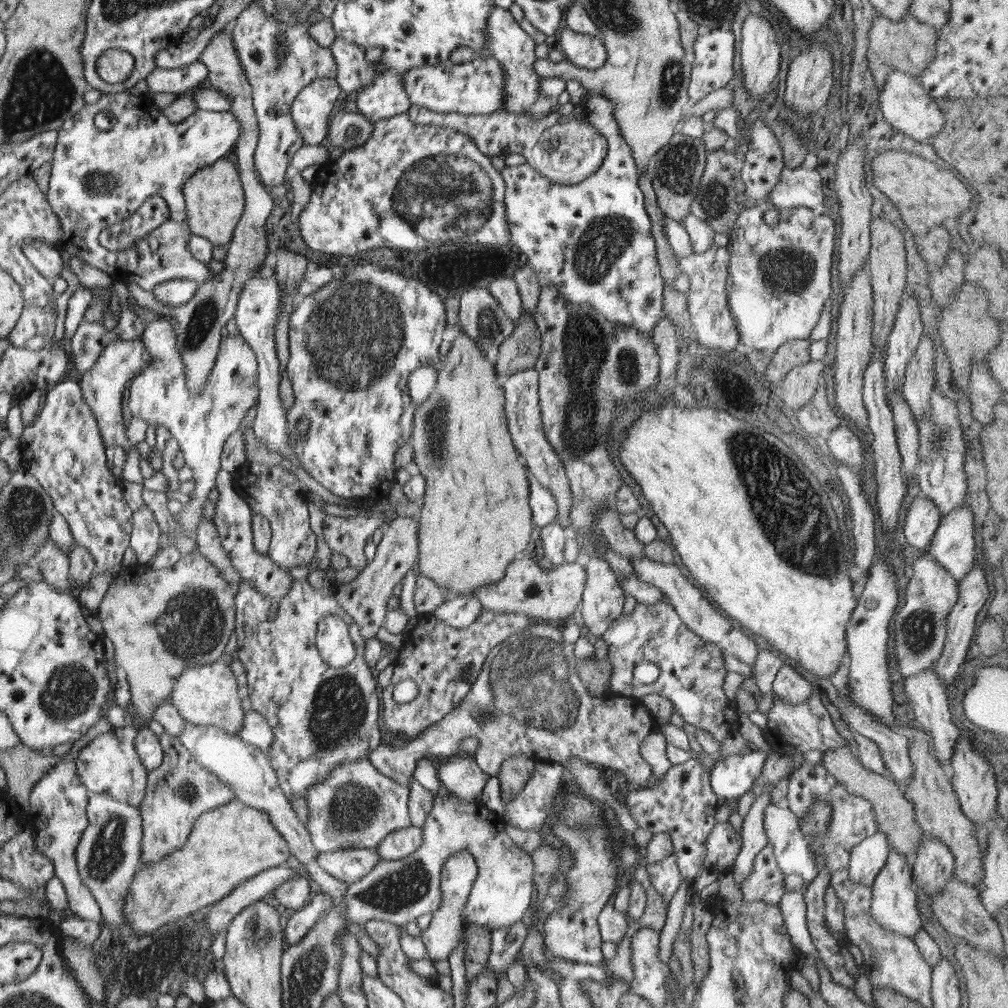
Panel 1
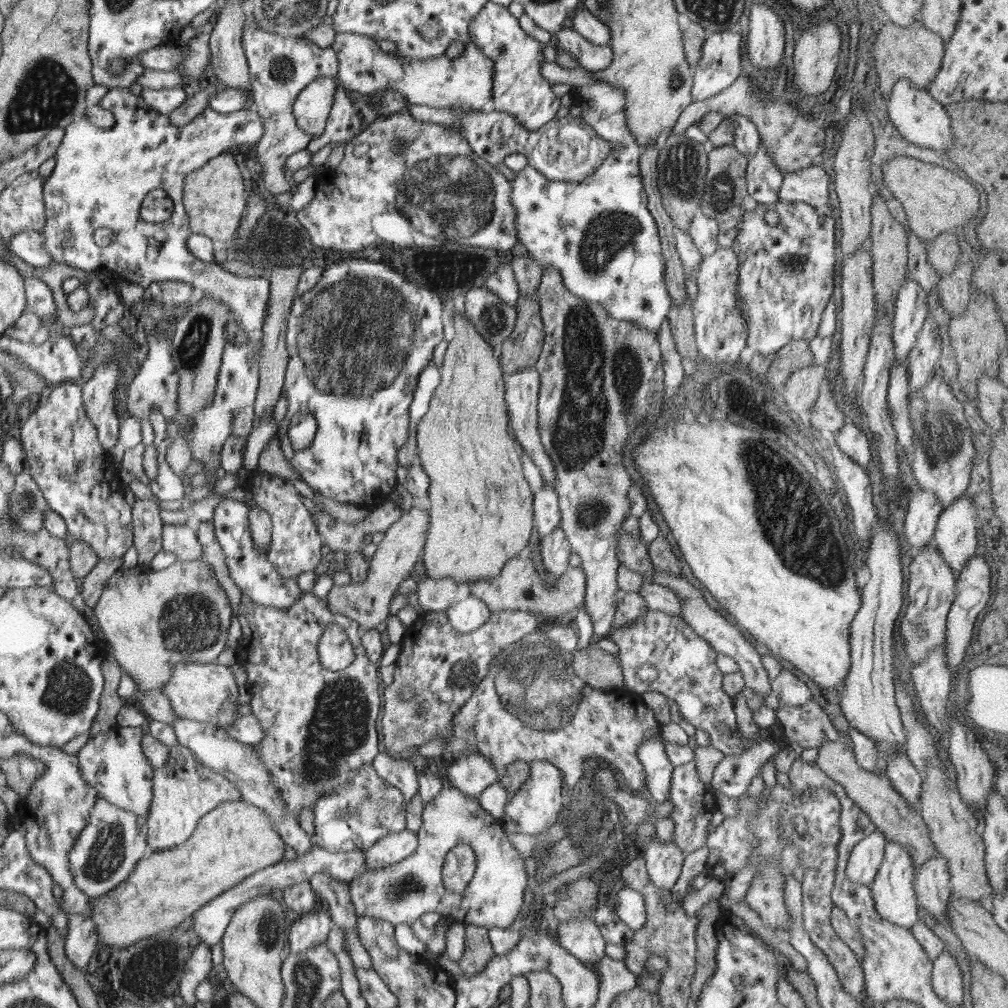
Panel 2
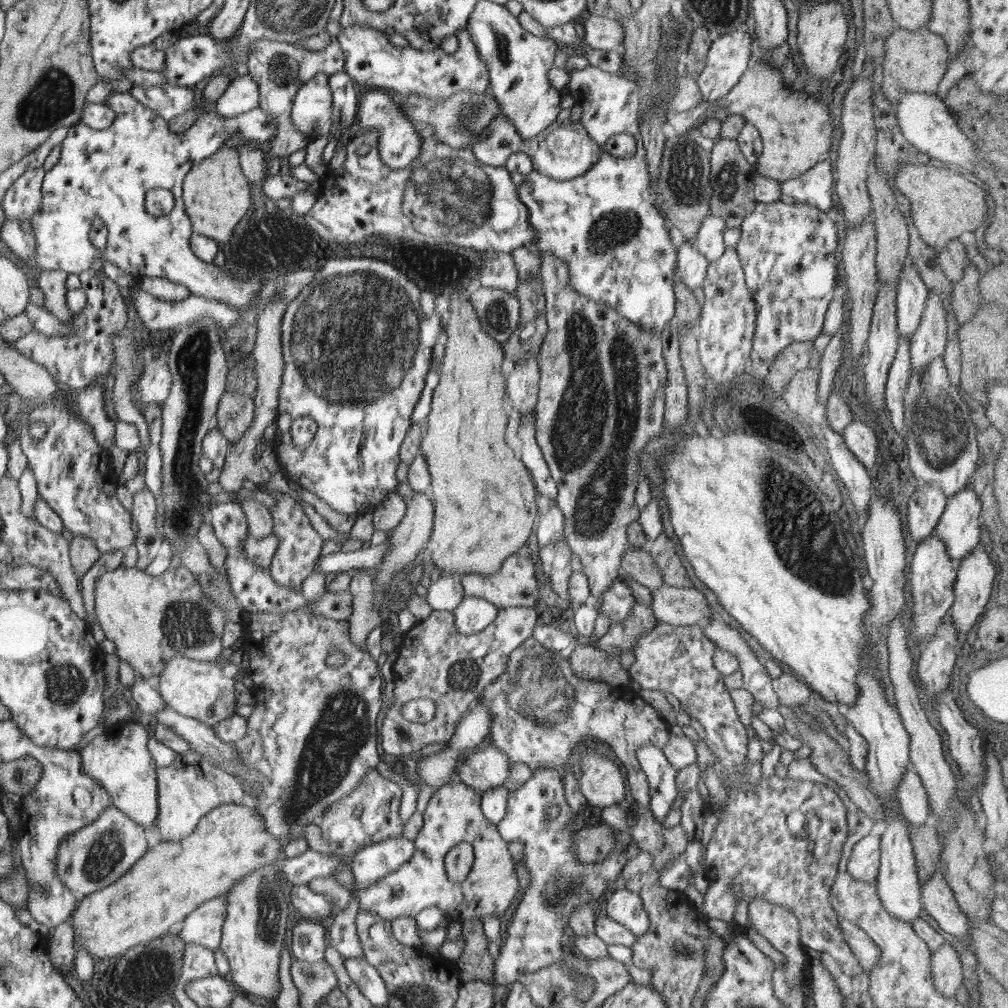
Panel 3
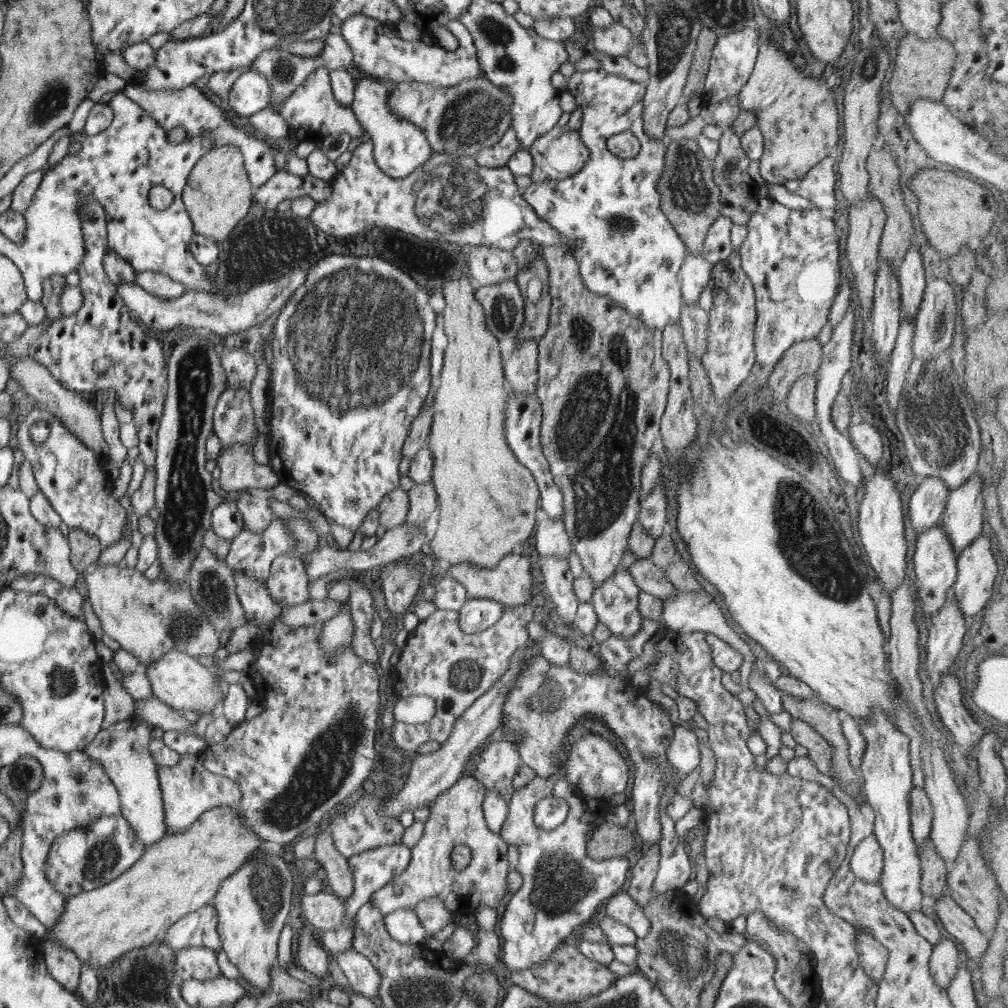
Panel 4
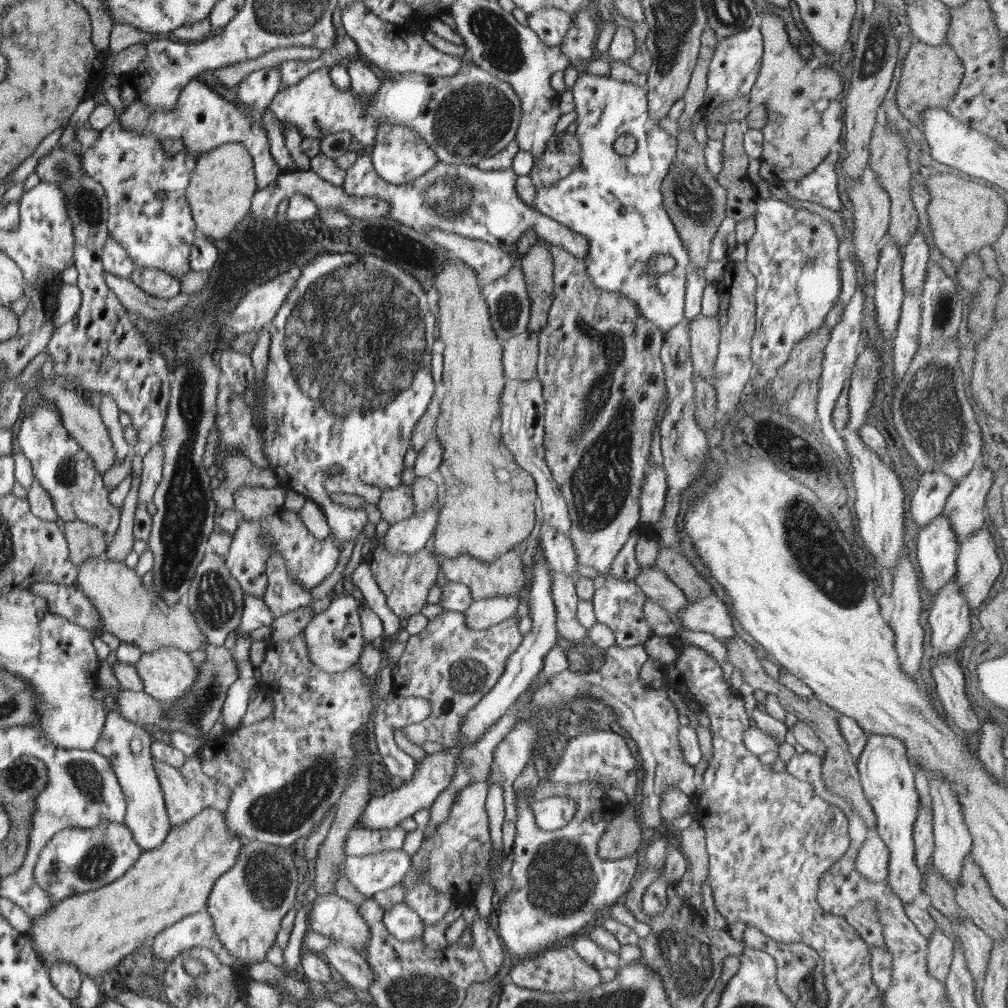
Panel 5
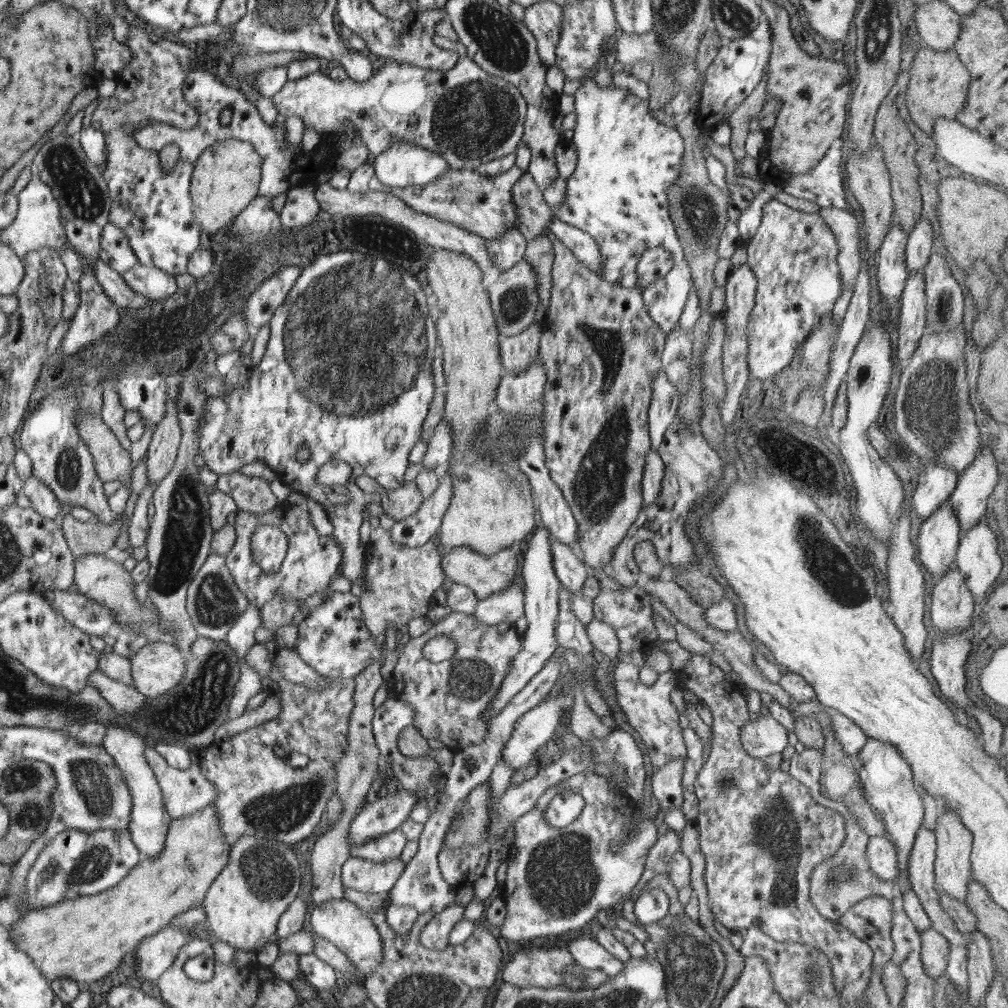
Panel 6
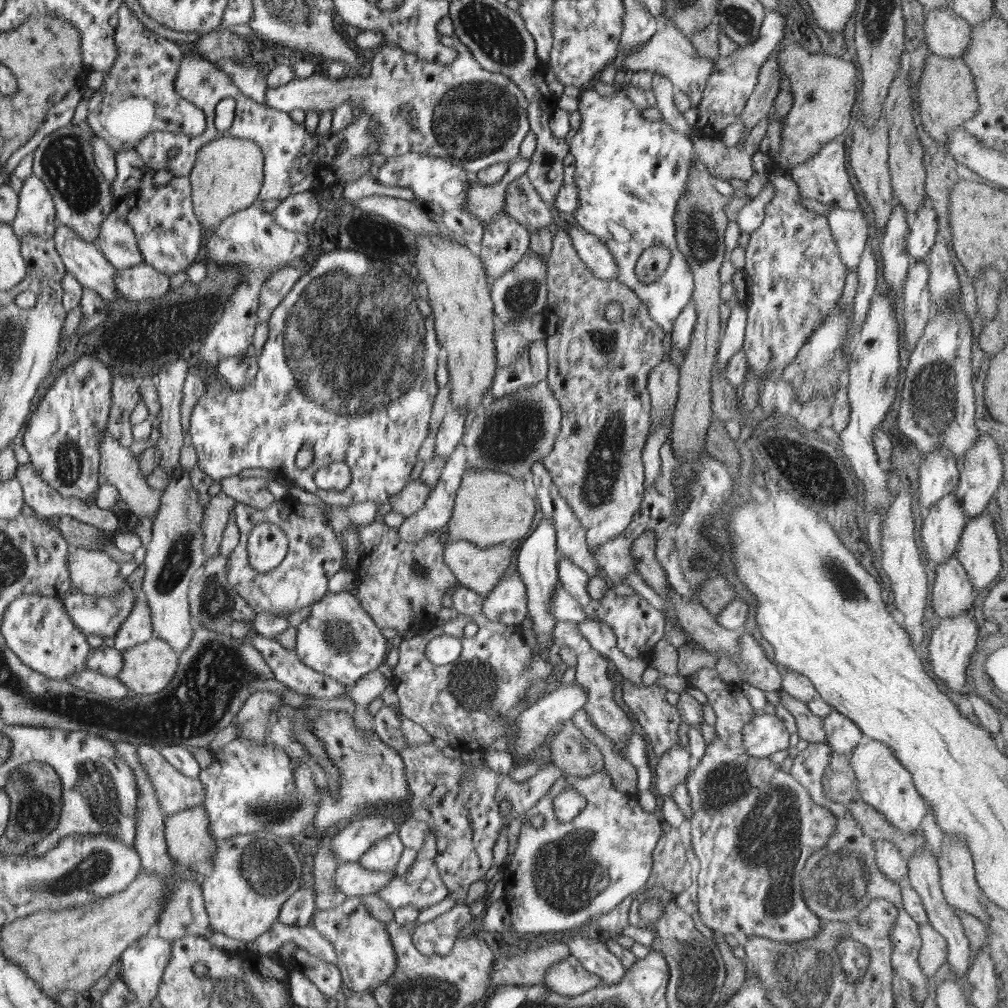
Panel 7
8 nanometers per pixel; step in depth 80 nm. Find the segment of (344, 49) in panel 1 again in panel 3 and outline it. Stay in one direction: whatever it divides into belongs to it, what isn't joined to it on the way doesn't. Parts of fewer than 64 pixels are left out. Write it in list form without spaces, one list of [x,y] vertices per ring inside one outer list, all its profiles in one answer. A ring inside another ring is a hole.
[[[360,25],[341,29],[336,39],[345,52],[343,71],[353,78],[359,91],[378,87],[396,95],[417,94],[427,99],[445,99],[454,93],[480,94],[489,90],[488,69],[479,57],[471,34],[467,28],[460,28],[455,35],[459,46],[452,54],[441,48],[423,51],[410,45],[394,46],[385,32]]]

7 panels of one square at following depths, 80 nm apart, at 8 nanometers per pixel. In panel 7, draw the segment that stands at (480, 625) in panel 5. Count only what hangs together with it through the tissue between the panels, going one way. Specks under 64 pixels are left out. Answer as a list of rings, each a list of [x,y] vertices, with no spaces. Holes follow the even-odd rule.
[[[519,572],[508,574],[486,595],[482,616],[504,625],[518,625],[527,616],[526,585]]]

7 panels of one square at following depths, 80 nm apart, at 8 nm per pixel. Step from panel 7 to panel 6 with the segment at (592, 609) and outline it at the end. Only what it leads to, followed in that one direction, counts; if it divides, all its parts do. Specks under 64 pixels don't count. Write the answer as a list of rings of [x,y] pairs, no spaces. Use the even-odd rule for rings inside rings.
[[[551,533],[549,537],[553,567],[561,586],[571,590],[574,595],[582,595],[584,581],[591,576],[590,569],[582,562],[580,555],[576,554],[574,549],[556,540]]]

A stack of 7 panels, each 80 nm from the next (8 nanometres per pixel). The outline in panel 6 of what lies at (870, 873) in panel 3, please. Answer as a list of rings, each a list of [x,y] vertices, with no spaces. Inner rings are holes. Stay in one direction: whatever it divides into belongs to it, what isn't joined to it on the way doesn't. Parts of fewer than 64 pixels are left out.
[[[886,836],[869,837],[867,863],[883,881],[895,882],[901,873],[897,850]]]

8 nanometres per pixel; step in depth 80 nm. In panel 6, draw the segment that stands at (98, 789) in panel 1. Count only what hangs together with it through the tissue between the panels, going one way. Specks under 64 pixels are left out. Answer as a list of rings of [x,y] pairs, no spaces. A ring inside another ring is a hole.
[[[108,723],[106,732],[106,738],[101,745],[114,757],[115,763],[121,768],[124,780],[131,792],[130,796],[132,796],[128,828],[131,838],[135,841],[135,845],[139,847],[143,857],[155,858],[163,851],[171,818],[166,811],[156,775],[144,756],[144,750],[149,747],[149,744],[126,726],[120,727],[120,725]]]

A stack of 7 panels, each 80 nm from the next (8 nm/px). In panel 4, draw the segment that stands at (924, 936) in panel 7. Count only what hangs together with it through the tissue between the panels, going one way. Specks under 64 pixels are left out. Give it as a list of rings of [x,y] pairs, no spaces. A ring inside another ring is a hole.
[[[942,937],[935,945],[929,963],[929,971],[934,982],[946,990],[956,976],[959,956],[962,950],[953,938]]]

